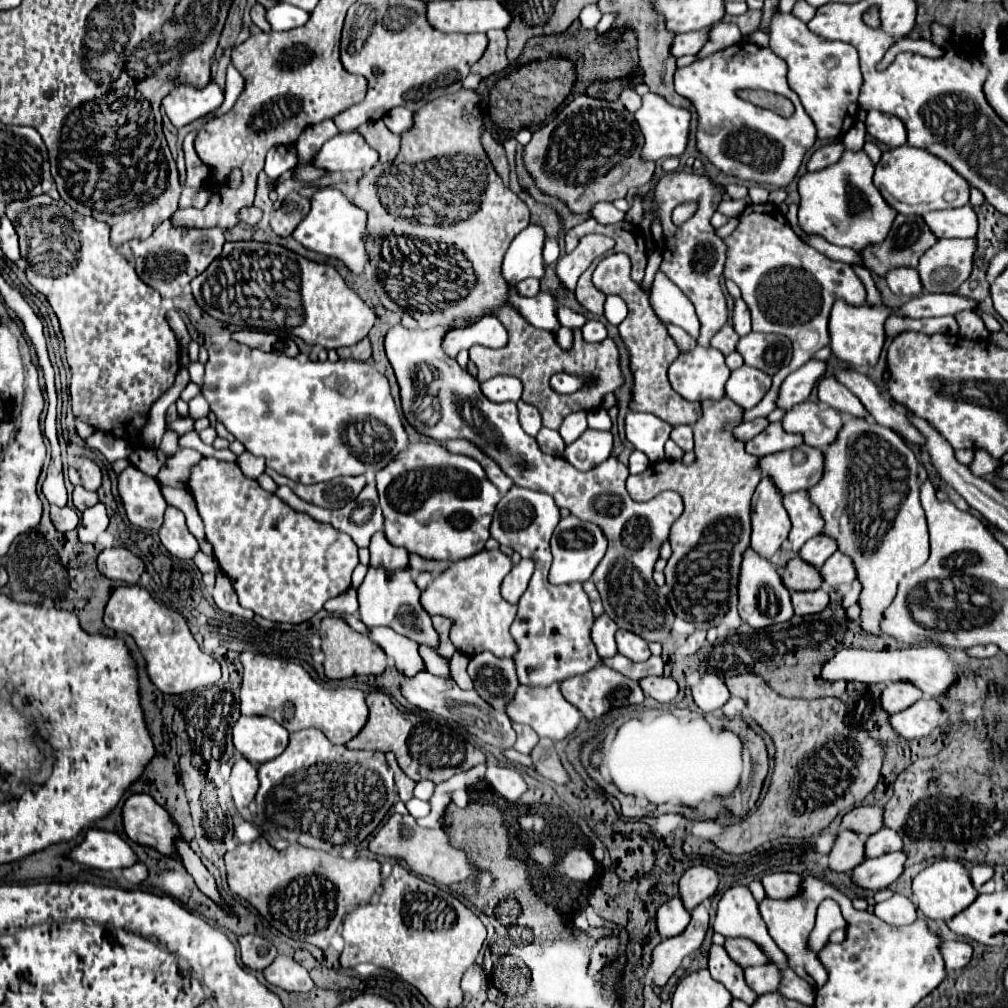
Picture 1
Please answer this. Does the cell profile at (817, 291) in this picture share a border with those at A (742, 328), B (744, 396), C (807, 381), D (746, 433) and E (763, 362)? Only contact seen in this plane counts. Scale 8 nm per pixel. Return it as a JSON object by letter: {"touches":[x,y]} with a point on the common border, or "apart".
{"A":{"touches":[749,311]},"B":{"touches":[762,397]},"C":{"touches":[786,377]},"D":{"touches":[755,419]},"E":{"touches":[780,334]}}

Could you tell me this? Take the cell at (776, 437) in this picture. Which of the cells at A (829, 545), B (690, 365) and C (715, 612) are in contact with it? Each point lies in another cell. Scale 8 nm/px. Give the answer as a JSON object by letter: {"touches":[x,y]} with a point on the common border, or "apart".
{"A":"apart","B":"apart","C":{"touches":[749,452]}}

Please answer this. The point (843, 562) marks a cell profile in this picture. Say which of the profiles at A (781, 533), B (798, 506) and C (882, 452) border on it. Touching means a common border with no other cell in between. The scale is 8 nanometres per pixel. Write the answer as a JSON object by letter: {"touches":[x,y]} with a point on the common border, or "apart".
{"A":"apart","B":"apart","C":{"touches":[852,561]}}

